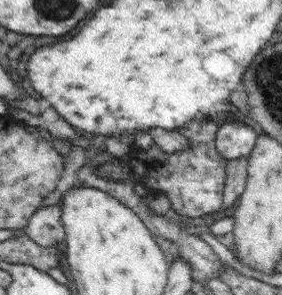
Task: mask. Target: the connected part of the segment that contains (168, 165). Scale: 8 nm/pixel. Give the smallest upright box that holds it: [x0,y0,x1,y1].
[94,121,227,222]

